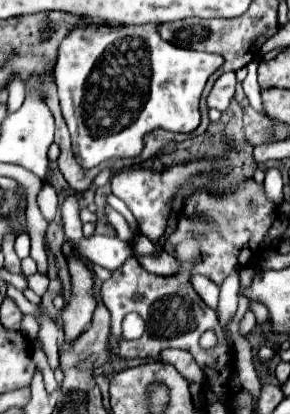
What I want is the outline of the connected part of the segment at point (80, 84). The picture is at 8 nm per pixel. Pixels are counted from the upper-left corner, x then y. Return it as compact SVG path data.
M113 25L115 29L77 29L73 31L59 47L59 59L55 65L55 83L59 87L59 99L61 99L61 109L63 109L63 117L69 129L72 140L72 149L76 158L79 159L81 165L99 165L107 159L125 159L125 157L135 157L141 153L143 149L143 135L161 127L167 131L181 131L181 133L191 133L195 131L195 127L199 125L199 97L201 91L209 79L209 75L213 75L221 65L223 65L223 57L217 53L205 53L205 51L193 51L193 49L181 49L175 47L167 41L161 41L157 37L157 25L141 25L141 27L129 27L129 25Z

